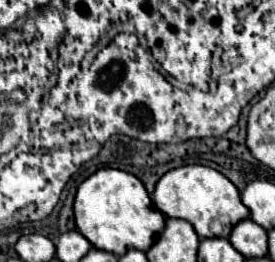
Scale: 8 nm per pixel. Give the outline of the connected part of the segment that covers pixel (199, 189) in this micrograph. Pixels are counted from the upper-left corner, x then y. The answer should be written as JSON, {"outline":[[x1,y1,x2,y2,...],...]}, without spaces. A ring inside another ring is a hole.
{"outline":[[201,164,181,166,161,176,153,192,153,202,165,216,191,222,199,238,229,238,233,226,249,216,247,206,241,202,239,190,221,172]]}

